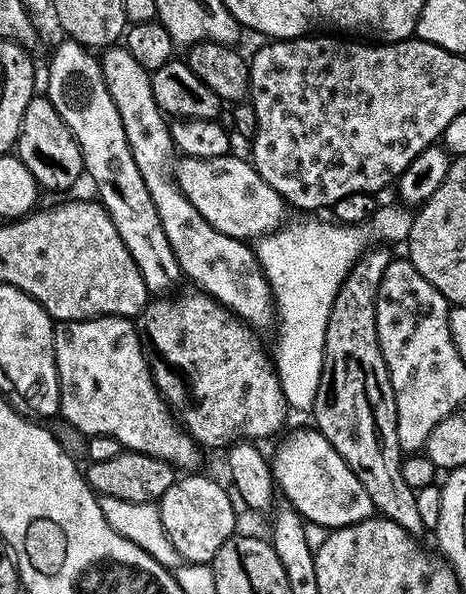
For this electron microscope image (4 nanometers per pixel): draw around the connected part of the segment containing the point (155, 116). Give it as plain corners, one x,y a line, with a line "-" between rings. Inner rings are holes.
125,45
107,46
101,52
100,62
108,93
112,93
116,109
120,109
120,121
124,121
132,157
136,157
144,185
148,185
148,193
152,193
156,213
160,213
164,233
168,233
168,241
176,253
183,276
189,282
191,279
197,290
212,296
251,327
261,329
270,322
271,326
276,319
274,294
270,292
270,282
262,271
255,248
249,242
228,237
220,233
220,229
208,225
208,221
196,213
196,205
184,197
174,179
172,160
176,148
170,136
167,116
156,105
156,97
152,97
151,72
143,69

